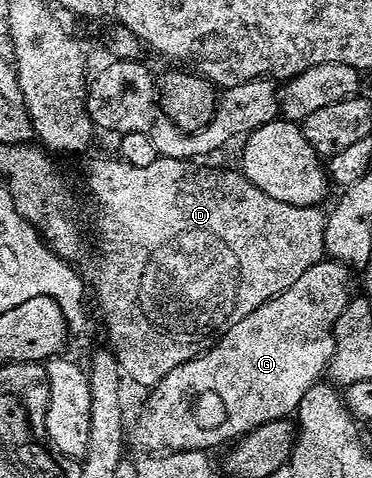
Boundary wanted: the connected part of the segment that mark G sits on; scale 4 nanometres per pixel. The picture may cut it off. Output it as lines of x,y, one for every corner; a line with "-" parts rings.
316,262
295,280
295,284
291,284
291,288
259,304
255,312
247,312
239,324
231,324
229,331
204,354
171,368
171,372
148,391
149,399
133,426
133,438
145,449
142,451
208,451
209,446
224,447
264,422
288,419
307,390
326,373
333,351
337,349
333,329
354,293
353,278
349,274
352,274
350,267
343,262

